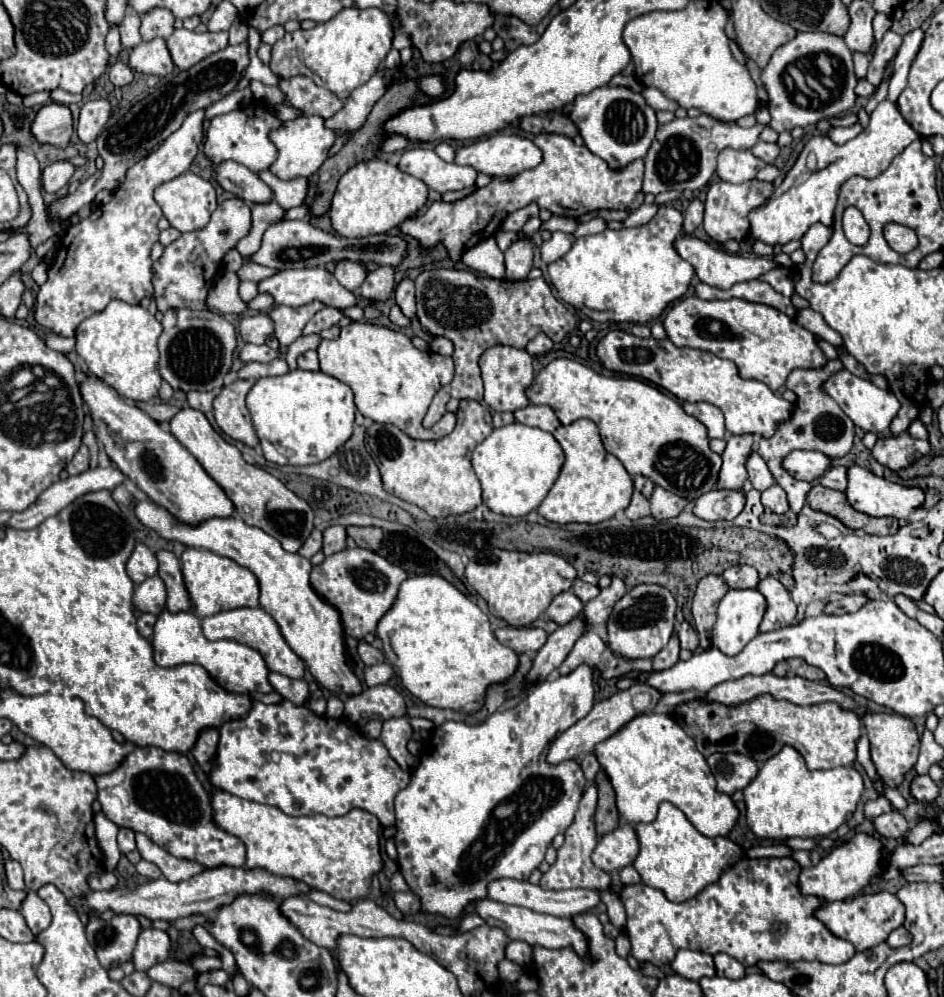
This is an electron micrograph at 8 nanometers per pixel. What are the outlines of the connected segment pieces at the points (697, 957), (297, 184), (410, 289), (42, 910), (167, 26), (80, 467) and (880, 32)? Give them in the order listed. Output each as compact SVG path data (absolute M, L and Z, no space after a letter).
M681 949L671 963L673 971L685 979L699 981L703 977L715 977L715 963L713 957L703 953L703 951L689 951Z
M259 171L257 173L261 181L265 181L273 193L275 193L275 201L283 207L283 209L291 209L291 207L299 207L303 205L303 199L307 197L307 179L305 177L297 177L293 181L283 181L279 177L275 177L271 171Z
M405 277L397 287L395 287L395 301L401 307L401 311L407 317L415 315L415 287L409 277Z
M35 891L27 893L27 899L23 901L23 907L21 907L21 915L25 917L27 927L31 929L33 935L39 935L51 925L51 911L47 903L37 897Z
M155 7L155 9L147 11L147 15L143 15L143 19L141 19L143 41L151 41L155 37L167 39L173 33L173 21L175 21L175 17L167 9Z
M81 445L79 451L75 453L75 457L71 459L71 463L67 465L67 473L69 475L79 475L79 473L83 473L87 469L89 469L89 451L87 451L85 445Z
M877 13L877 15L875 15L875 19L873 19L873 29L875 29L875 43L873 43L871 51L869 51L869 55L873 55L873 49L875 49L875 47L877 47L877 43L883 39L885 31L889 31L889 29L891 29L891 17L889 17L889 15L885 15L885 13Z

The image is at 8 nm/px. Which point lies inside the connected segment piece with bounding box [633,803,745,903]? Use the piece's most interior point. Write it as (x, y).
(674, 856)

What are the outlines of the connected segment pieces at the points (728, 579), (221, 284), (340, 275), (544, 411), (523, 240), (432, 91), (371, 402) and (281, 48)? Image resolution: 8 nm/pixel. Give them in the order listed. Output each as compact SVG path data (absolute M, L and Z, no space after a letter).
M751 565L729 567L723 573L723 579L731 589L749 589L749 587L757 587L759 583L759 575Z
M221 271L217 277L217 285L209 291L207 305L211 309L217 309L219 313L245 313L249 307L247 303L239 297L239 275L231 271Z
M341 261L337 263L335 267L335 279L345 287L345 289L351 289L351 291L357 291L365 279L365 269L361 263L353 263L353 261Z
M527 405L523 409L517 409L515 413L515 419L523 425L529 425L529 427L537 427L537 429L543 429L543 431L555 431L561 423L555 415L555 411L549 407L549 405Z
M521 235L507 251L505 251L505 267L507 267L507 279L519 281L525 279L529 269L533 265L533 245L531 239Z
M435 75L433 77L423 77L419 81L419 87L421 87L421 91L425 91L431 97L439 97L443 93L443 79L435 77Z
M363 321L349 323L347 327L343 327L341 335L337 339L331 339L331 341L323 339L317 347L317 353L319 353L321 371L347 383L353 389L357 411L363 417L369 417L377 423L393 423L413 439L439 439L453 431L455 413L445 413L431 429L425 429L421 423L433 395L453 379L453 359L451 357L443 357L433 351L419 351L405 333L393 331L387 327L379 327L373 323L363 323Z
M347 7L311 31L299 29L295 33L285 33L285 37L273 45L269 67L281 79L296 75L310 77L315 84L326 87L341 101L345 101L353 89L367 83L369 77L377 71L391 49L391 41L393 27L391 17L385 11Z

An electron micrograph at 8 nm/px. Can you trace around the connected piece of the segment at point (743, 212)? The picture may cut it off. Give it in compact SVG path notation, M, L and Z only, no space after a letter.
M751 179L747 183L727 183L727 181L719 181L713 183L707 191L705 197L705 219L703 219L703 227L707 231L707 235L717 241L717 243L725 243L729 239L735 241L743 241L749 235L749 211L763 205L773 193L773 185L771 183L763 183L757 179Z

